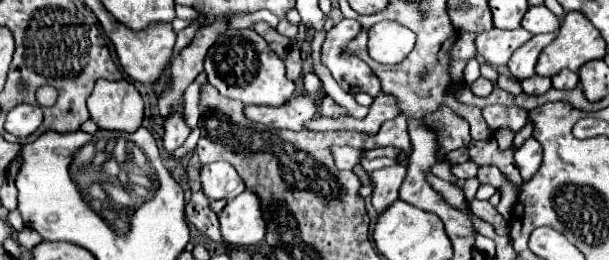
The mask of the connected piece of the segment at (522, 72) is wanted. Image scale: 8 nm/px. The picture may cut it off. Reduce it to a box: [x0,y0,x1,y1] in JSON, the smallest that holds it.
[507,32,557,80]

